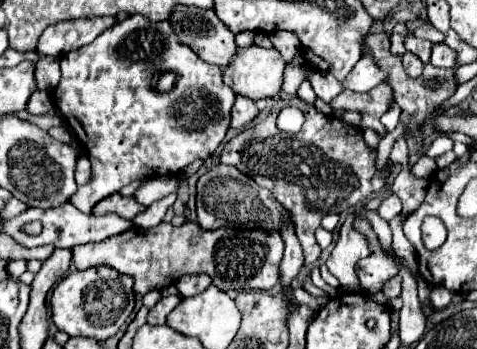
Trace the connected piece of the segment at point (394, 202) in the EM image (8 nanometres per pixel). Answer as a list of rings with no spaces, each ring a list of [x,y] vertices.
[[[395,194],[390,196],[385,199],[381,205],[379,205],[377,213],[379,213],[385,221],[391,221],[395,215],[399,215],[401,213],[401,200]]]

